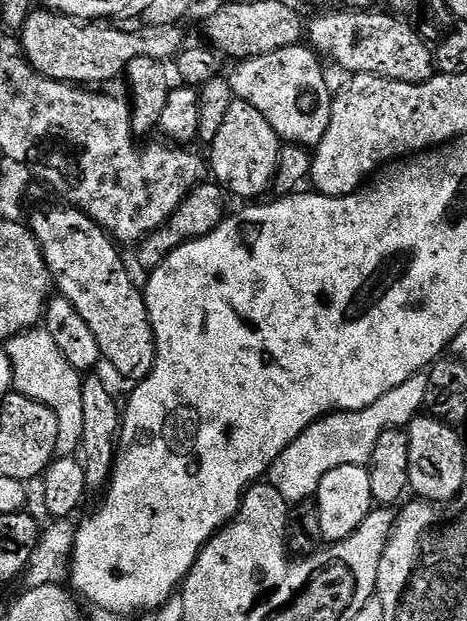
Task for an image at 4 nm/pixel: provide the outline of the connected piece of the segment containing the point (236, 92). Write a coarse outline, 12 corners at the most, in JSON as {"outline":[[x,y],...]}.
{"outline":[[298,44],[238,61],[234,99],[278,138],[316,148],[335,97]]}

